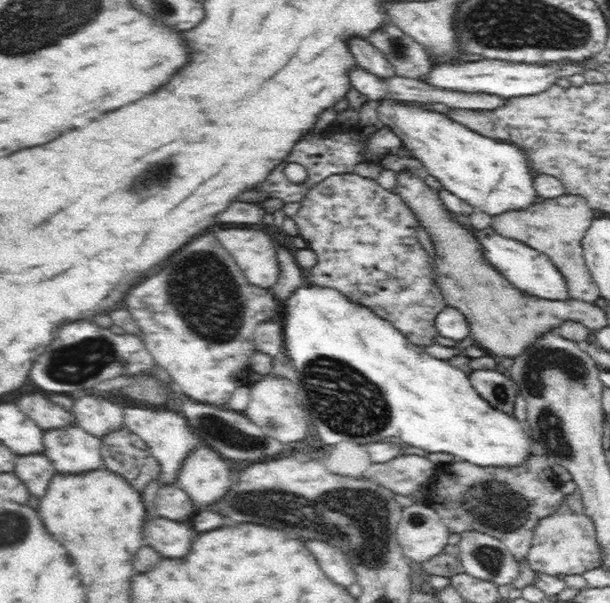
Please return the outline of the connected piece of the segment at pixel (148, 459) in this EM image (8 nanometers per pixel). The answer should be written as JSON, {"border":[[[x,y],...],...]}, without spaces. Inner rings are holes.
{"border":[[[125,425],[100,439],[105,467],[121,475],[140,492],[160,473],[160,465],[142,438]]]}

